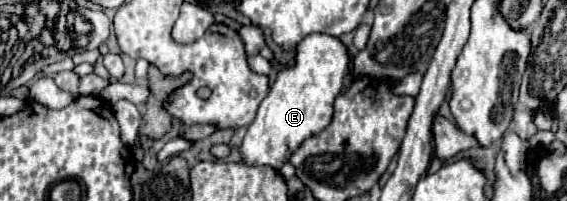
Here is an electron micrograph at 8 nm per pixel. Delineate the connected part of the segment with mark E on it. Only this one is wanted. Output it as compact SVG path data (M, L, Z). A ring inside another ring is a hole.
M312 33L304 37L296 45L294 65L278 71L270 93L260 103L256 119L248 127L248 133L240 145L244 163L280 169L304 139L318 135L330 123L332 103L342 89L348 63L348 49L338 37L326 33Z

